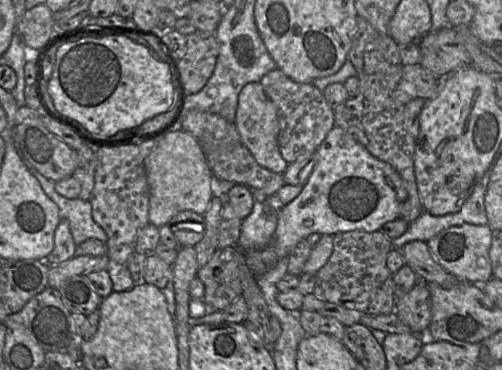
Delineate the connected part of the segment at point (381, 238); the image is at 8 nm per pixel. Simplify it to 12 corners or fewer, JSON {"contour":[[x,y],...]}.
{"contour":[[334,234],[312,294],[380,315],[394,312],[391,239]]}

